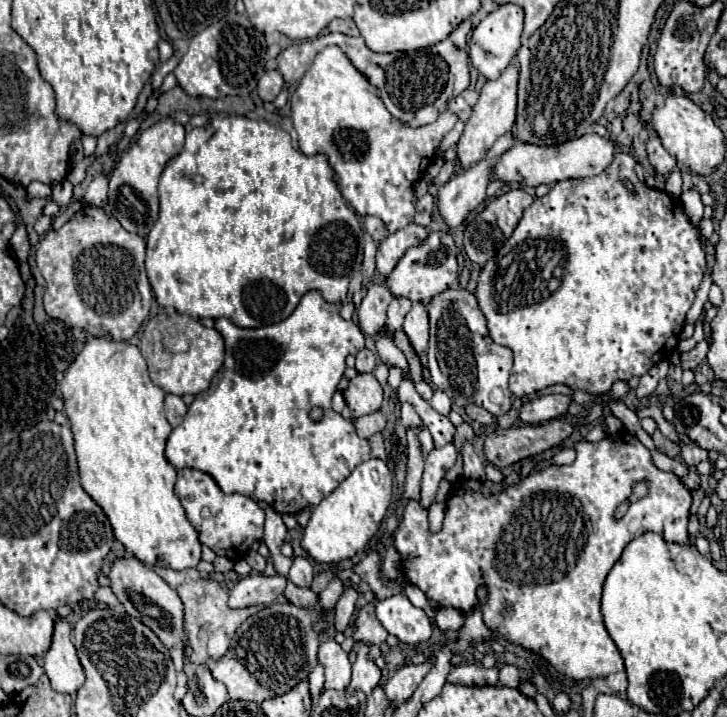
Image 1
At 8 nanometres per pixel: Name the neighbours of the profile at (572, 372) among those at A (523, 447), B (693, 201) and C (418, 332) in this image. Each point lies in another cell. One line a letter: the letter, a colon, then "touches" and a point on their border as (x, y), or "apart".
A: apart
B: touches (687, 216)
C: apart

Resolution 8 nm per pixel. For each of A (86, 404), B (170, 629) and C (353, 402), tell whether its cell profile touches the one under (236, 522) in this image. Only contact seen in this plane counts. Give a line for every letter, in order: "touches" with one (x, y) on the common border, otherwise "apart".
A: touches (185, 511)
B: apart
C: apart

